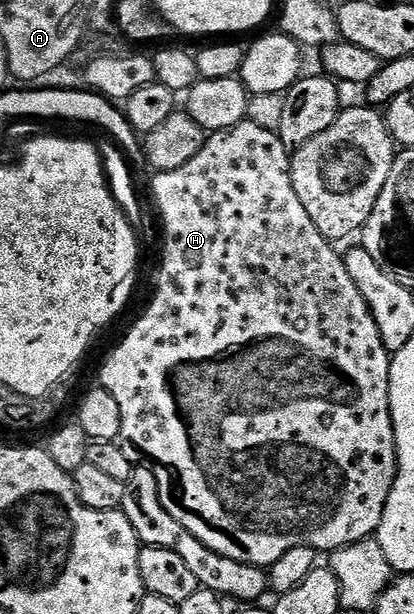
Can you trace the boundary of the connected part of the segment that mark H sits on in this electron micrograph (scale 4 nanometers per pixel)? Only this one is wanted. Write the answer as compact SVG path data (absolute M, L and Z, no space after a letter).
M242 122L242 123L240 123L240 124L236 124L236 126L234 126L234 127L233 127L233 128L228 128L228 129L227 129L227 130L223 130L223 131L222 131L222 132L215 132L215 133L212 133L212 135L210 135L210 136L209 136L209 137L208 137L208 139L206 139L206 142L205 142L205 144L204 144L204 146L202 146L202 148L201 148L201 149L200 149L200 150L199 150L199 154L195 154L195 158L191 158L191 162L187 162L187 163L185 163L185 165L183 165L183 166L179 166L179 170L167 170L167 171L166 171L166 172L158 172L158 173L156 173L156 175L154 175L154 176L153 176L153 177L152 177L152 178L153 178L153 179L154 179L154 180L153 180L153 204L154 204L154 206L155 206L155 207L157 207L157 212L158 212L158 214L159 214L159 215L161 215L161 232L162 232L162 234L163 234L163 235L165 235L165 245L163 245L163 246L162 246L162 248L161 248L161 269L159 269L159 270L158 270L158 272L157 272L157 285L155 285L155 286L154 286L154 288L153 288L153 297L151 297L151 298L150 298L150 300L149 300L149 305L147 305L147 306L146 306L146 308L145 308L145 313L143 313L143 314L142 314L142 316L141 316L141 317L139 317L139 318L138 318L138 320L137 320L137 321L135 321L135 322L134 322L134 324L133 324L133 325L131 325L131 326L130 326L130 328L129 328L129 333L127 333L127 334L126 334L126 336L125 336L125 337L123 337L123 338L122 338L122 340L121 340L121 341L119 341L119 342L118 342L118 344L117 344L117 345L115 345L115 346L114 346L114 348L113 348L113 353L111 353L111 354L110 354L110 356L109 356L109 357L107 357L107 358L106 358L106 360L105 360L105 361L103 361L103 362L102 362L102 364L101 364L101 380L99 380L99 384L100 384L100 387L102 387L102 388L105 388L105 389L106 389L106 390L107 390L107 394L111 394L111 398L115 398L115 402L119 402L119 418L120 418L120 419L121 419L121 434L120 434L120 437L119 437L119 440L120 440L120 443L121 443L121 444L122 444L122 445L125 445L125 446L127 446L127 447L126 447L126 448L125 448L125 449L124 449L124 451L125 451L125 454L126 454L126 457L127 457L127 458L128 458L128 459L129 459L129 461L130 461L130 463L131 463L131 464L132 464L132 465L133 465L133 466L140 466L140 467L142 467L142 468L146 468L146 469L147 469L147 470L151 470L151 474L155 474L155 482L156 482L156 483L157 483L157 489L158 489L158 490L159 490L159 502L163 502L163 510L167 510L167 514L171 514L171 518L175 518L175 522L179 522L179 526L183 526L183 527L184 527L184 528L186 528L186 529L187 529L187 530L188 530L188 532L189 532L189 533L191 533L191 535L192 535L192 536L194 536L194 537L195 537L195 538L199 538L199 542L203 542L203 546L207 546L207 547L208 547L208 548L210 548L210 549L211 549L211 550L215 550L215 554L221 554L221 555L222 555L222 556L223 556L223 558L231 558L231 559L232 559L232 560L234 560L234 561L235 561L235 562L239 562L239 563L240 563L240 564L253 564L253 565L255 565L255 566L256 566L256 567L257 567L257 568L264 568L264 569L268 569L268 567L269 567L269 565L271 565L271 564L274 564L274 563L275 563L275 562L279 562L279 558L283 558L283 554L287 554L287 550L295 550L295 546L307 546L307 547L308 547L308 548L314 548L314 550L315 550L315 551L317 551L317 553L318 553L318 554L328 554L328 553L331 553L331 552L333 552L333 551L335 551L335 550L336 550L336 548L346 548L346 547L347 547L347 546L351 546L351 545L352 545L352 544L354 544L354 543L355 543L355 542L359 542L359 541L360 541L360 540L367 540L367 539L370 539L370 537L372 537L372 536L373 536L373 535L374 535L374 533L376 533L376 531L377 531L377 527L378 527L378 526L379 526L379 522L380 522L380 521L381 521L381 519L382 519L382 518L383 518L383 506L384 506L384 505L385 505L385 503L386 503L386 502L387 502L387 498L388 498L388 497L389 497L389 495L390 495L390 494L391 494L391 486L392 486L392 485L393 485L393 483L394 483L394 482L395 482L395 478L396 478L396 477L397 477L397 447L396 447L396 446L395 446L395 430L394 430L394 429L393 429L393 419L392 419L392 418L391 418L391 410L390 410L390 409L389 409L389 366L390 366L390 363L391 363L391 354L390 354L390 353L389 353L389 351L387 351L387 350L386 350L386 348L385 348L385 347L384 347L384 346L383 346L383 338L379 338L379 326L375 326L375 318L374 318L374 317L373 317L373 315L372 315L372 314L371 314L371 310L370 310L370 309L369 309L369 307L368 307L368 306L367 306L367 302L366 302L366 301L365 301L365 299L364 299L364 298L363 298L363 294L359 294L359 286L355 286L355 282L351 282L351 274L347 274L347 266L346 266L346 265L345 265L345 258L344 258L344 255L342 255L342 253L341 253L341 252L340 252L340 251L339 251L339 252L338 252L338 253L337 253L337 252L336 252L336 250L335 250L335 249L333 249L333 248L336 248L336 247L334 247L334 245L333 245L333 244L332 244L332 243L330 243L330 241L328 241L328 240L326 240L326 238L325 238L325 236L324 236L324 235L323 235L323 234L319 234L319 230L318 230L318 229L317 229L317 227L316 227L316 226L315 226L315 222L311 222L311 214L307 214L307 210L303 210L303 202L299 202L299 194L295 194L295 186L294 186L294 185L293 185L293 180L292 180L292 179L291 179L291 178L290 178L290 176L289 176L289 170L290 170L290 167L291 167L291 152L290 152L290 149L288 149L288 148L286 148L286 146L285 146L285 143L284 143L284 142L283 142L283 141L282 141L282 140L281 140L281 137L280 137L280 136L278 136L278 135L277 135L277 133L276 133L276 132L272 132L272 131L271 131L271 130L263 130L263 129L262 129L262 128L260 128L260 127L259 127L259 126L255 126L255 125L254 125L254 124L251 124L251 123L248 123L248 122Z

